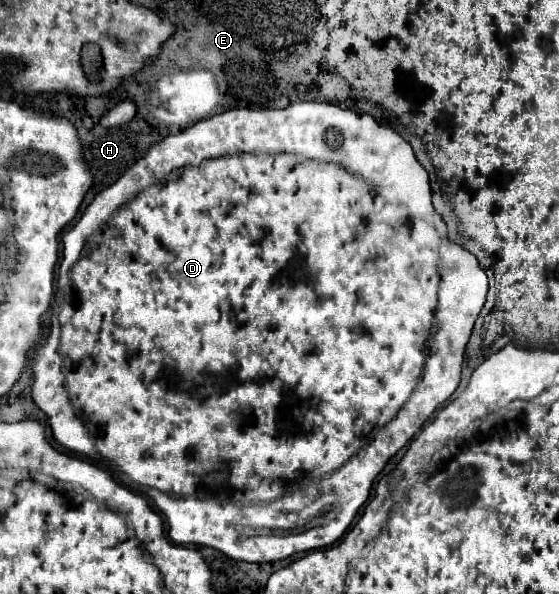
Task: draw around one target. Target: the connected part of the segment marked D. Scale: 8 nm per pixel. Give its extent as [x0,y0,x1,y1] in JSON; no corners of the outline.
[30,77,488,563]

